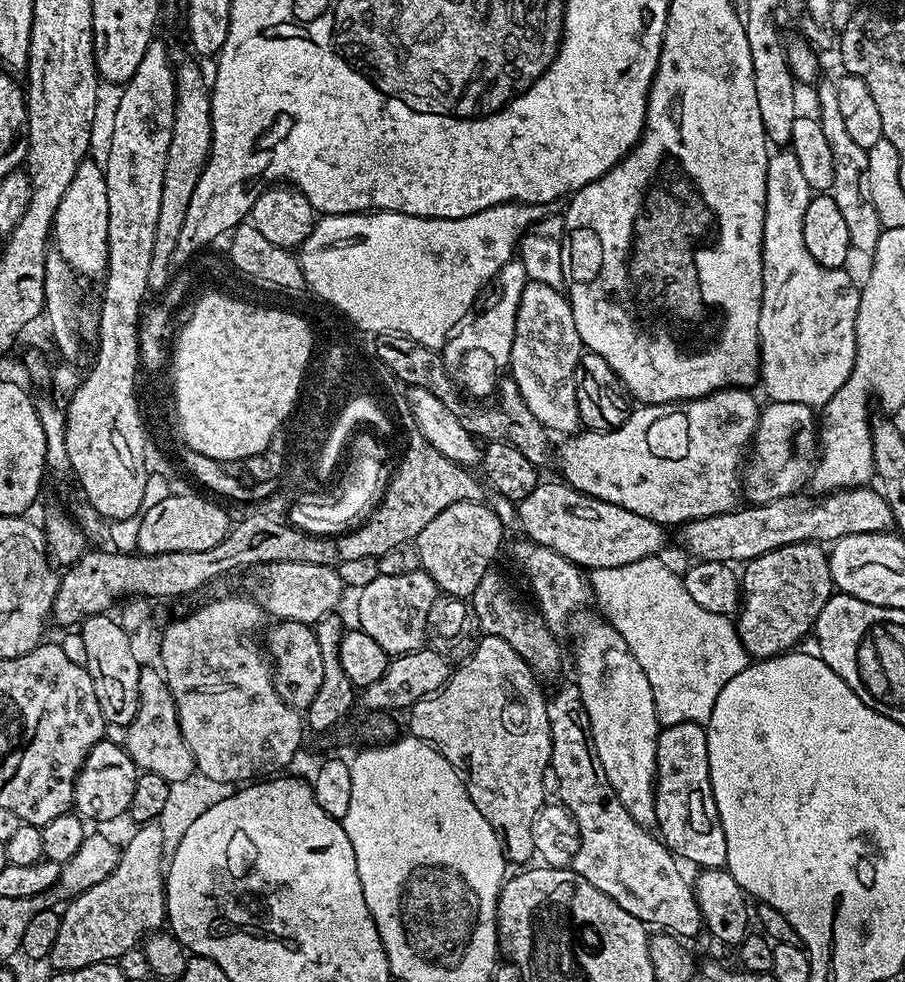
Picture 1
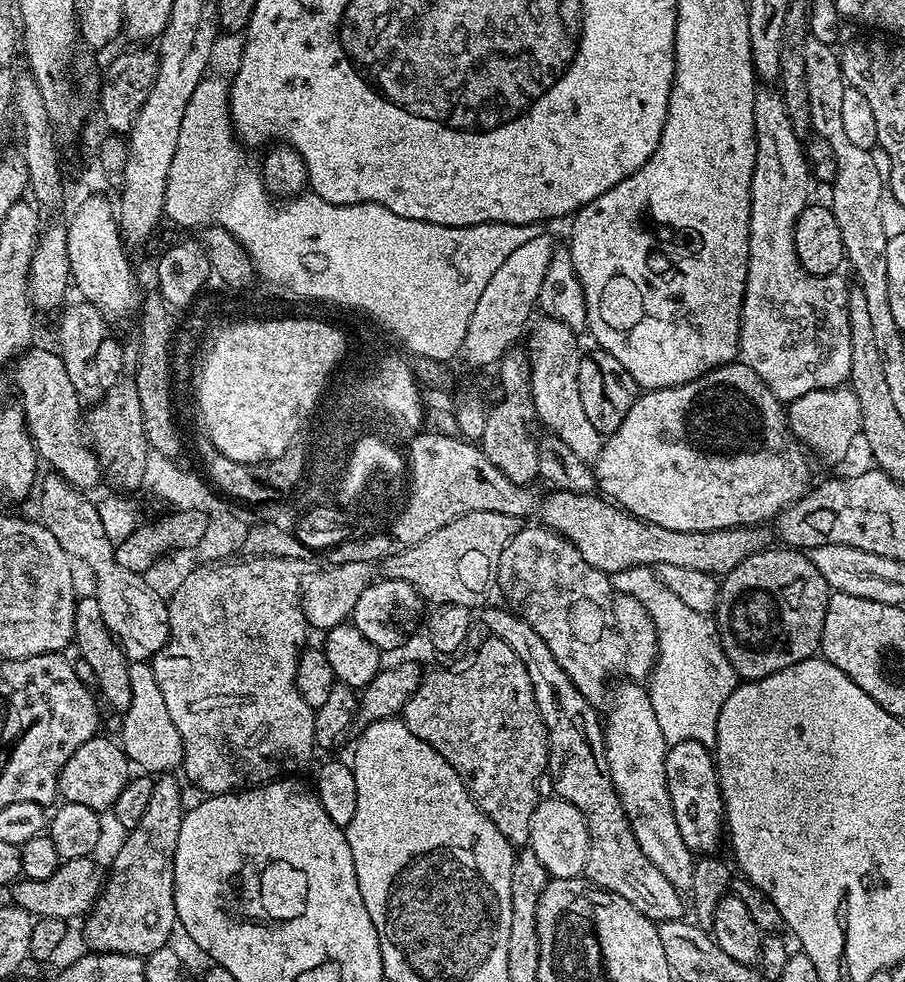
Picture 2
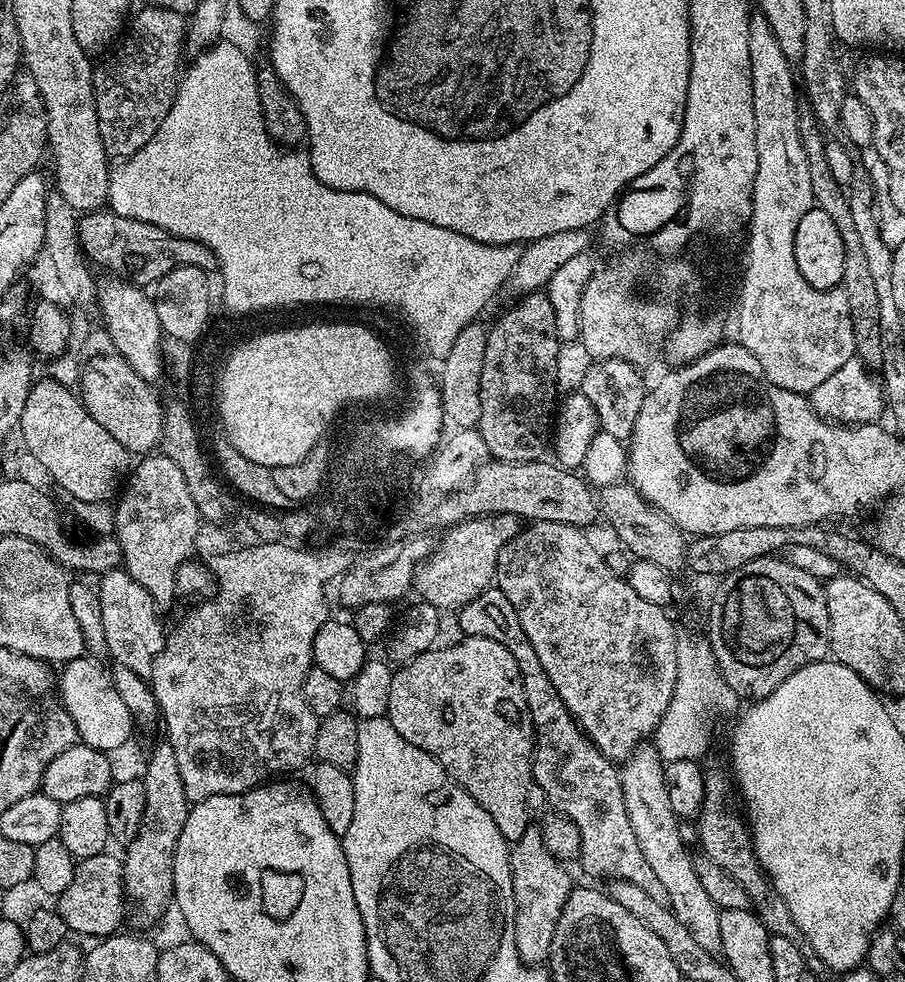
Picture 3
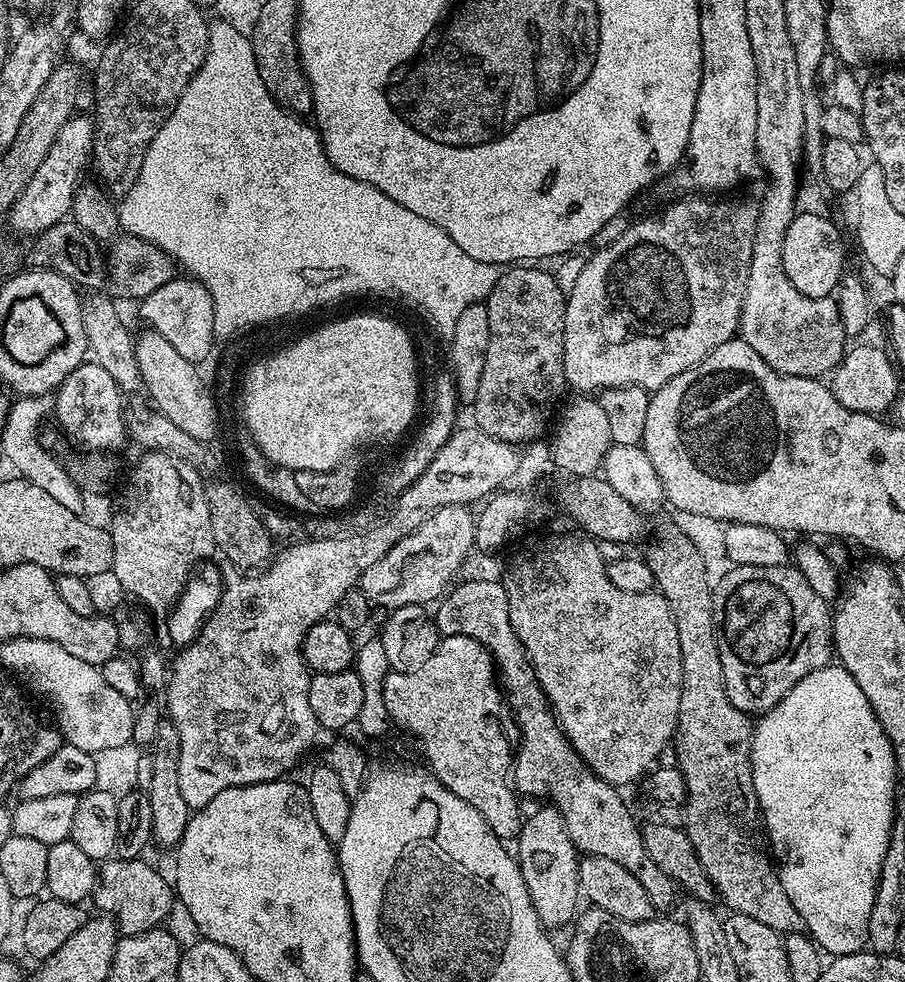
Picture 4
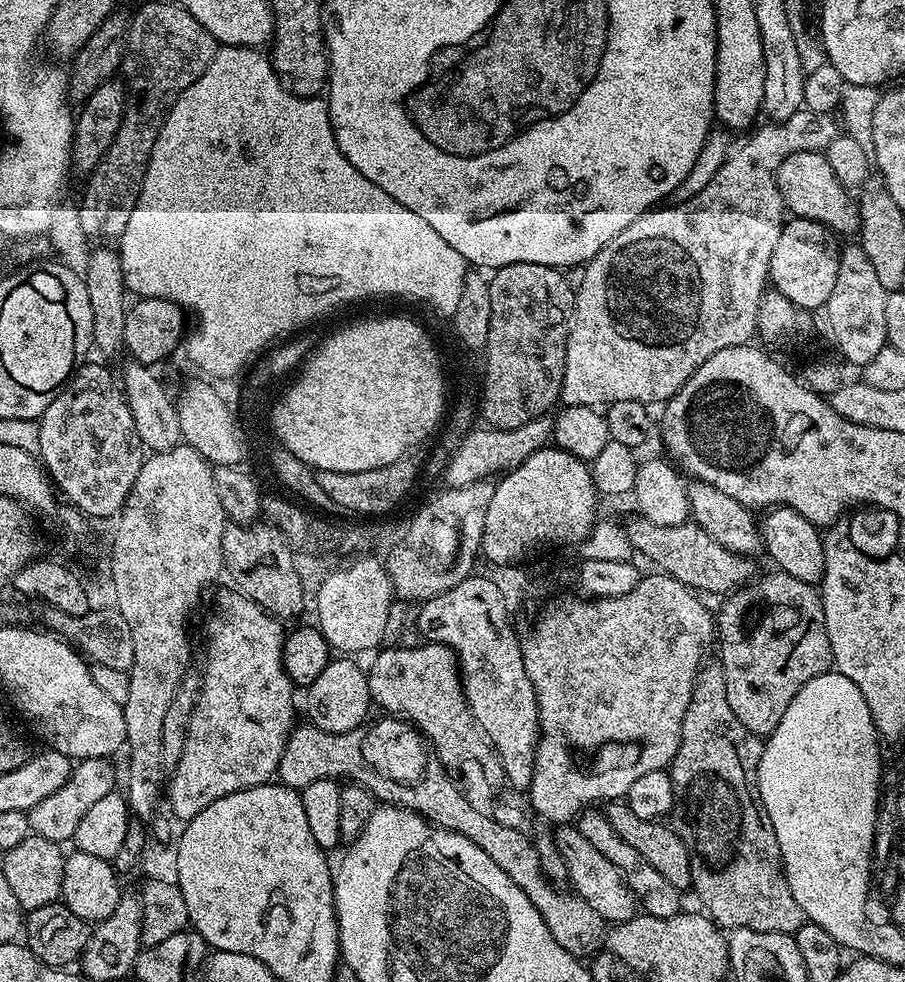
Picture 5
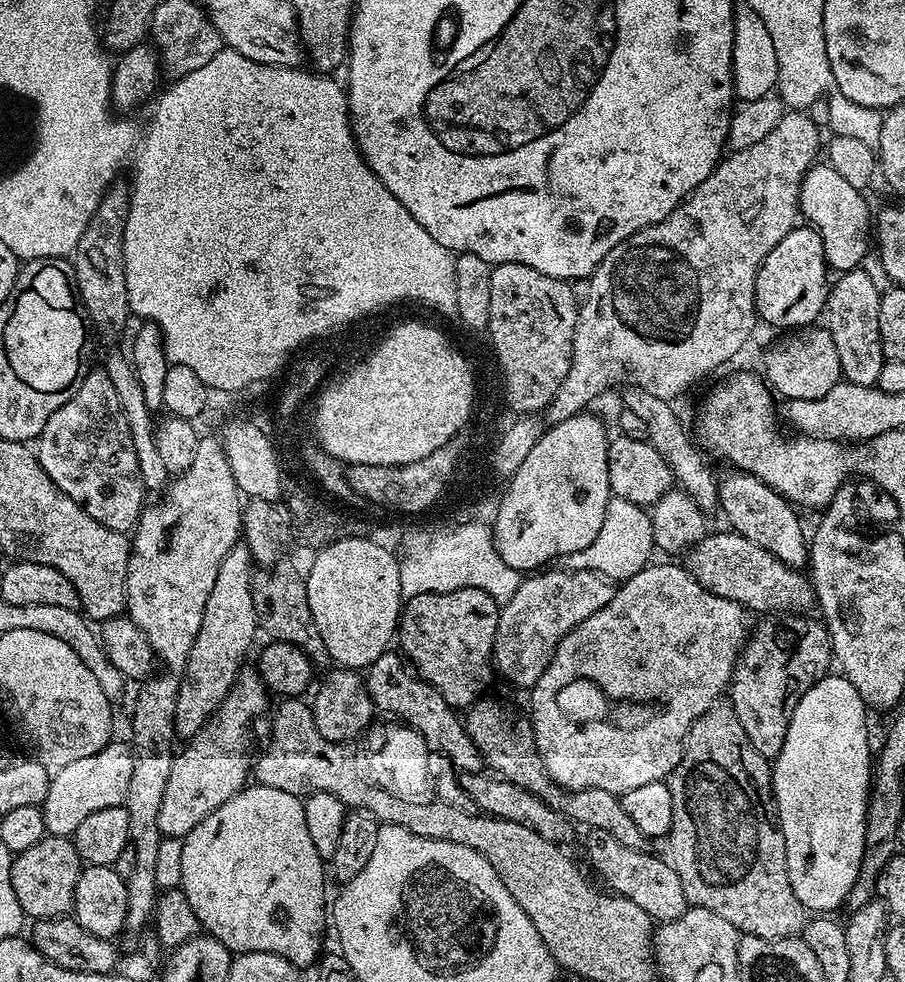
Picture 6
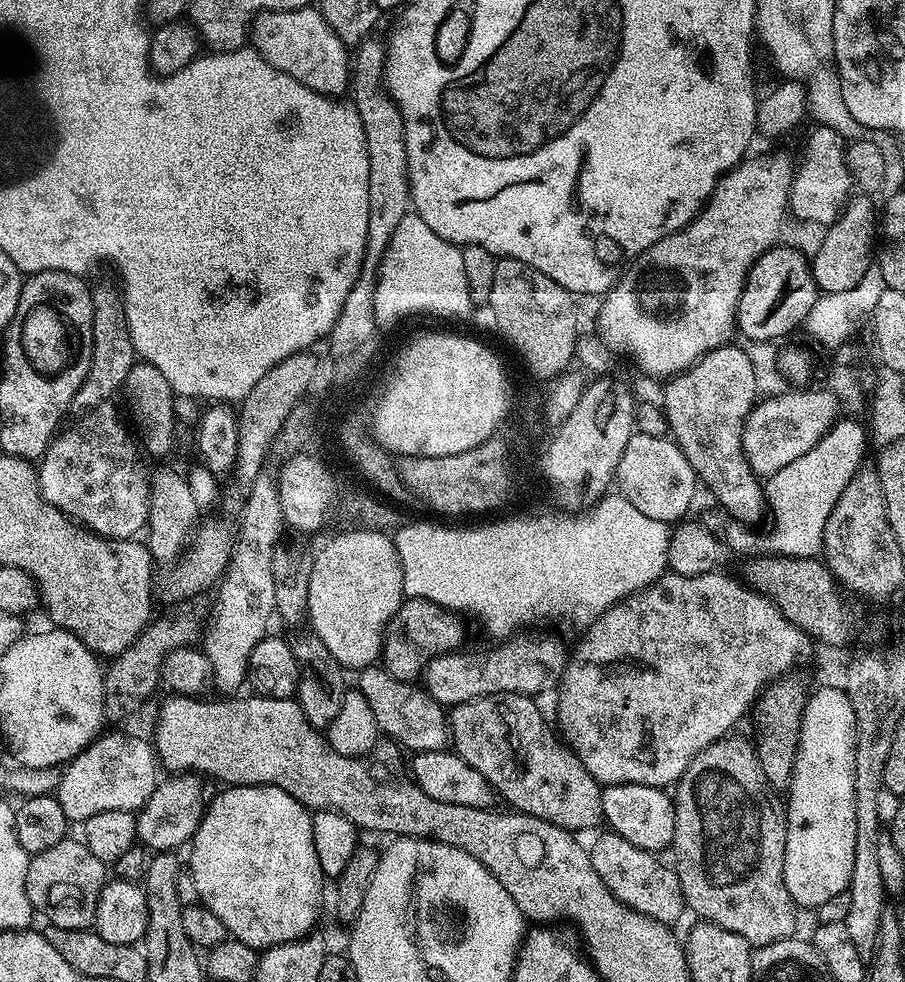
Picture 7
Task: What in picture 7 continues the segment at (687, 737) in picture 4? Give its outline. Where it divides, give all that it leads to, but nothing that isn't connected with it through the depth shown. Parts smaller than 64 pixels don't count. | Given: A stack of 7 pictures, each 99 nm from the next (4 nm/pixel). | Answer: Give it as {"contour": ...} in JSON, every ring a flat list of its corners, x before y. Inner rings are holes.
{"contour":[[729,734,720,740,716,740,710,746,706,746,690,762,690,766,680,775,680,779,674,788,674,838,670,845,671,851,676,851,676,877,680,880,682,894,684,895,685,905,697,912,701,921,709,924,717,924,734,934,748,940,749,945,759,946,761,944,773,944,779,940,787,940,795,937,796,932,796,912,797,905,794,903,792,896,786,890,784,881,784,863,786,862,786,830,788,821,786,819,786,808,778,797,777,789,773,788,772,783,766,778,762,770,762,762,758,762,756,745,751,739,749,741,744,736]]}

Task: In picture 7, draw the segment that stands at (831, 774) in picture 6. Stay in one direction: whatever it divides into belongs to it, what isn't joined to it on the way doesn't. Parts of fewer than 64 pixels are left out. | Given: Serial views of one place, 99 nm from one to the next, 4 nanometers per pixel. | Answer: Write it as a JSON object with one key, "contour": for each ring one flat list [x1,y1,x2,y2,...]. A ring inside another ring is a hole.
{"contour":[[817,687,809,695,800,727,800,745,792,771,792,783,786,789,786,890,801,909,815,910,838,894,847,892,854,870,854,834,856,833,856,794,854,762,856,758,856,711,848,693,837,688]]}

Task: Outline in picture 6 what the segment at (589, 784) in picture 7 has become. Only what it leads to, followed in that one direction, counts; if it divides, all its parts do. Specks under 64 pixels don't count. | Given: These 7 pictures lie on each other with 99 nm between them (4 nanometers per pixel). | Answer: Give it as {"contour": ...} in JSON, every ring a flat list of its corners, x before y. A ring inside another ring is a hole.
{"contour":[[477,699,471,708,467,709,463,717,465,730,474,746,483,756,483,763,497,777,508,780,526,791,533,792,544,800,554,810,561,812,573,825,585,824,585,829,602,830,610,834,610,838,618,838,622,846,643,849,646,838,634,821,622,810,622,802,617,793,606,788,583,788,577,792,559,788,548,777,546,766,542,762,539,750,536,749,536,735,532,729,531,719,524,716,508,716,508,708,496,700],[468,716,468,717,467,717]]}

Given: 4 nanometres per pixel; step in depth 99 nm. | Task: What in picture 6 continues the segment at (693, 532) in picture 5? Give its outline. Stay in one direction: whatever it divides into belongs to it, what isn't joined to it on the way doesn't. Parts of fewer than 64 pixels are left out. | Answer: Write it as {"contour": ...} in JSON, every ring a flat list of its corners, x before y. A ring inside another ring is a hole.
{"contour":[[723,530,705,535,703,540,696,543,696,547,688,549,686,553,686,567,692,577,700,583,706,590,718,594,722,598,730,598,730,602,743,604,745,609,753,613,760,614,808,614,813,611,817,603,815,590,811,579,801,569,786,566,770,550,762,550,755,542,750,542,750,538,739,536,731,530]]}

